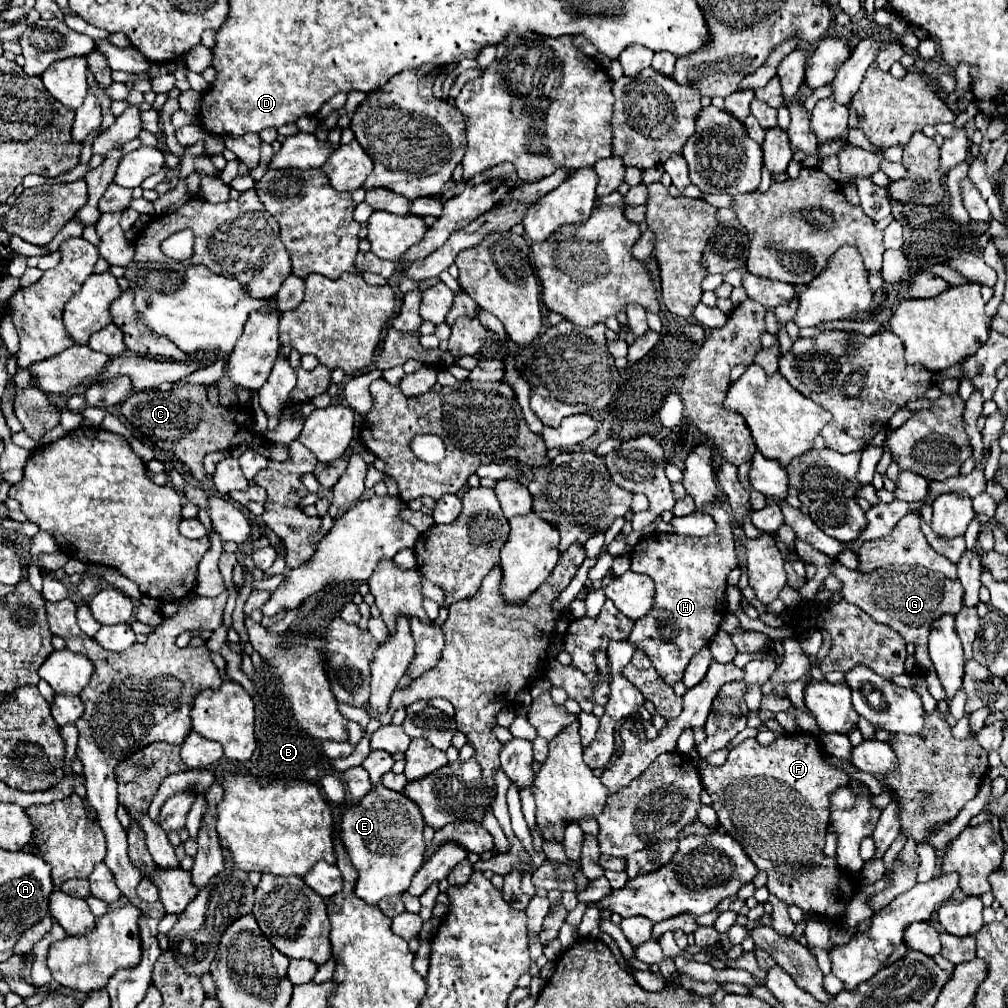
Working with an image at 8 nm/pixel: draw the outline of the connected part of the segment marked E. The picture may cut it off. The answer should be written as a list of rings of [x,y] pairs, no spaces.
[[[378,784],[356,806],[346,810],[340,830],[350,862],[358,872],[356,896],[368,904],[378,904],[384,896],[406,892],[412,876],[424,862],[424,820],[418,806],[400,792]]]

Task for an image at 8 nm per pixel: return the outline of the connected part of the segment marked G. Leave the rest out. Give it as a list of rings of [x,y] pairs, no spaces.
[[[840,562],[834,564],[832,574],[842,580],[842,584],[844,584],[842,596],[846,602],[856,604],[864,612],[868,612],[868,616],[872,616],[876,622],[890,626],[900,636],[904,636],[904,640],[908,644],[916,646],[916,654],[914,654],[916,668],[920,670],[922,678],[926,680],[928,692],[934,696],[934,700],[944,700],[946,694],[944,694],[944,688],[928,658],[926,644],[928,644],[928,636],[930,636],[930,624],[934,620],[938,620],[938,616],[944,616],[944,614],[956,616],[962,610],[964,588],[962,588],[960,580],[950,580],[946,576],[942,576],[942,578],[916,576],[912,572],[896,572],[896,570],[886,570],[886,568],[878,568],[878,570],[872,570],[870,574],[862,574],[858,570],[844,568]]]

